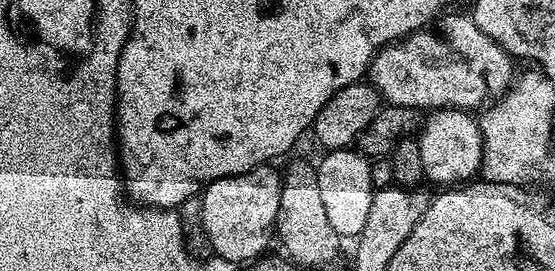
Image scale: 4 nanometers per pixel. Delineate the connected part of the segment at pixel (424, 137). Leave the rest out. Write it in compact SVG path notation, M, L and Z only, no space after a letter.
M445 109L432 110L426 117L427 121L422 122L420 133L417 140L420 143L420 163L422 174L426 180L442 185L453 185L463 183L474 178L479 172L482 163L482 135L478 120L468 111L463 109Z

